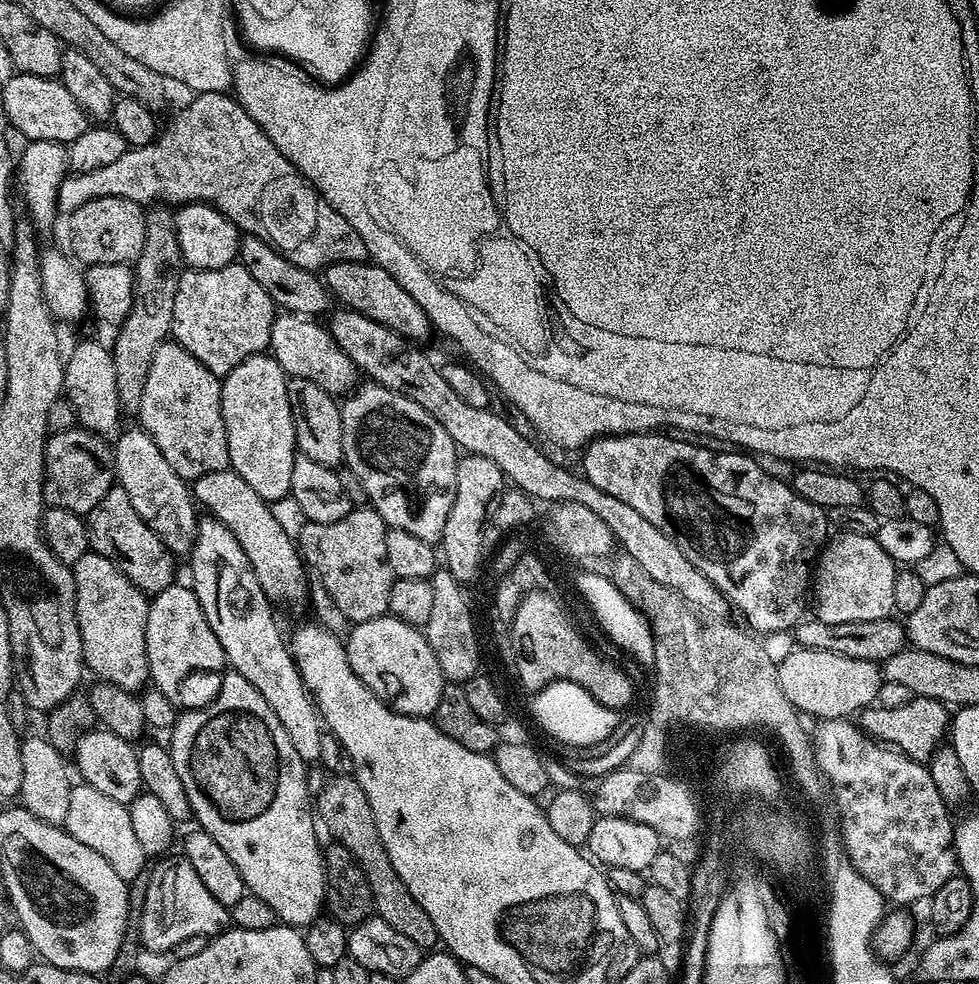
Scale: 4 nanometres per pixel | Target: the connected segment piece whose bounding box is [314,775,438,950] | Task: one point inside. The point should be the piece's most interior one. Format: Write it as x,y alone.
342,806

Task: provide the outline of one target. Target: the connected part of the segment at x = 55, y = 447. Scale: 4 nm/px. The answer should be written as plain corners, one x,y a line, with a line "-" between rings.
79,426
51,433
44,443
45,505
87,517
88,512
94,510
94,506
98,506
114,486
112,449
113,445
105,437

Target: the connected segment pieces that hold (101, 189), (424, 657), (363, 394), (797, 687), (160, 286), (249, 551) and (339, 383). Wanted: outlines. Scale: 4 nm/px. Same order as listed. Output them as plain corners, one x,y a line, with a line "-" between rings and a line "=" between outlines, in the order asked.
202,92
193,95
191,99
192,101
169,122
168,129
165,132
163,129
152,143
144,147
129,147
128,152
122,154
122,158
116,159
113,164
101,166
98,170
72,172
65,175
56,195
57,209
61,213
71,214
74,210
78,210
78,206
86,206
86,202
90,202
94,198
130,198
130,202
138,202
141,206
152,206
157,202
163,202
168,206
210,204
213,208
219,210
223,216
230,218
241,233
249,236
260,236
267,244
277,248
287,260
294,262
294,266
323,270
334,262
358,262
359,260
369,259
366,242
362,242
362,237
358,234
358,230
354,230
354,226
350,226
350,222
346,222
346,218
342,218
342,214
338,214
338,210
334,210
334,206
330,206
330,202
326,202
326,198
320,195
318,189
276,149
274,142
270,142
270,138
266,138
262,126
258,126
258,122
254,122
254,118
250,118
250,114
246,114
244,107
236,101
235,95
228,92
=
391,614
352,624
350,630
344,649
356,677
398,714
431,717
442,698
446,681
423,631
=
371,382
361,383
340,404
340,417
344,464
354,470
362,486
366,486
371,507
376,509
389,528
407,530
423,540
439,541
444,534
446,518
450,518
450,506
454,506
458,463
457,446
450,434
446,434
442,422
438,422
438,418
434,418
434,414
429,414
424,407
418,406
414,398
406,398
406,394
398,394
=
799,646
793,647
793,652
788,652
778,660
778,682
781,683
782,692
801,714
809,712
817,716
817,721
843,720
855,717
865,708
873,707
877,703
880,687
884,684
884,673
881,665
866,662
866,658
846,658
846,654
834,654
830,650
810,650
=
152,206
145,211
146,242
142,254
136,259
134,271
134,298
130,314
126,314
123,324
119,325
116,345
110,351
114,358
114,378
118,382
118,402
121,413
139,413
146,374
154,358
154,350
169,339
174,318
174,294
178,294
180,274
185,267
180,257
180,247
176,245
176,218
168,206
=
231,467
214,470
210,474
202,474
198,479
191,481
190,491
193,501
201,505
204,503
212,511
209,512
211,519
222,522
222,526
226,526
230,534
238,538
238,546
242,546
242,550
246,550
246,558
250,558
250,566
258,578
258,586
262,586
262,590
273,605
300,604
307,598
309,573
306,571
304,557
300,554
297,541
290,534
285,534
282,531
282,525
274,519
269,501
263,500
242,477
232,471
=
295,314
277,315
270,334
270,354
289,376
313,380
331,396
340,398
357,387
358,369
334,342
331,332
323,323

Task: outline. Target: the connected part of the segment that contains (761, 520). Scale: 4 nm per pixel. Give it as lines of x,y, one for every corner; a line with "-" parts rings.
628,432
624,436
596,437
591,444
583,449
583,476
590,482
594,482
594,486
598,486
598,490
602,490
606,494
614,494
614,498
626,502
626,506
631,506
633,510
638,510
638,514
642,514
642,518
646,518
646,522
658,526
658,530
662,530
662,534
666,534
666,538
674,538
674,542
678,542
682,554
686,554
686,558
690,558
690,562
694,562
694,566
698,570
702,570
702,574
706,574
706,578
710,578
710,582
714,582
714,586
718,586
718,590
727,598
729,605
735,611
737,608
744,615
743,623
753,633
763,634
762,632
784,632
787,628
788,631
795,629
805,615
804,599
807,596
809,599
810,596
810,581
814,576
814,565
817,563
821,548
824,547
830,536
830,521
827,511
814,506
814,502
806,502
806,498
802,498
796,493
787,479
779,480
778,477
771,476
760,465
763,463
759,459
753,458
743,451
724,450
728,452
719,452
716,448
703,448
700,444
691,444
688,441
691,439
688,438
675,440
672,436
660,435
664,434

